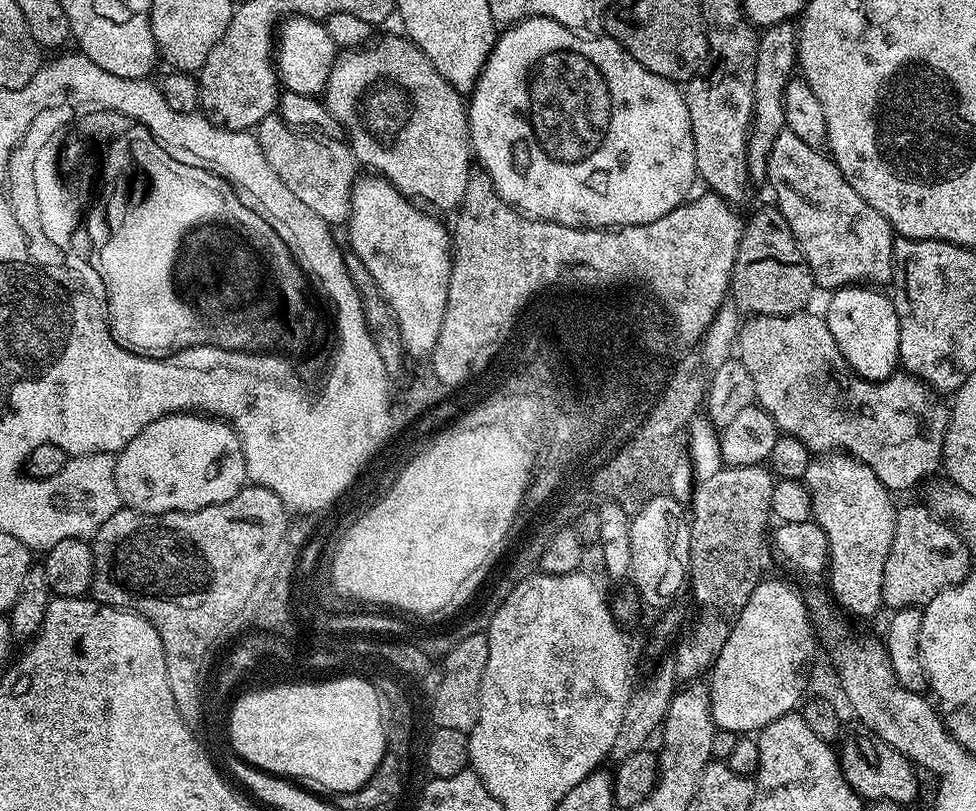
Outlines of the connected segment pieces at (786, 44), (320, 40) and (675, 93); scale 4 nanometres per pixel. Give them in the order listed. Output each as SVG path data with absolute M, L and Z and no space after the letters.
M785 22L763 29L756 42L756 65L754 66L754 110L752 127L748 133L748 174L749 177L763 177L768 171L770 146L774 138L785 131L784 91L788 81L793 79L798 68L796 37L798 28L795 23Z
M289 16L279 25L274 40L274 63L281 85L289 92L319 97L323 93L338 49L330 38L327 23L311 20L308 16Z
M532 16L529 20L520 20L516 24L505 27L503 31L496 37L496 44L492 47L491 54L488 55L488 61L484 64L484 68L480 72L480 77L476 80L476 86L470 93L470 99L466 104L468 114L468 138L470 141L471 151L474 153L478 164L481 164L483 175L490 178L492 188L511 208L515 208L517 212L521 212L524 216L529 216L532 220L553 220L556 224L562 226L570 226L571 228L603 228L611 230L613 228L625 228L626 226L634 226L635 224L649 224L658 218L662 218L666 214L670 214L670 210L674 210L679 204L685 203L689 199L688 191L692 188L692 183L697 183L696 174L696 155L694 154L694 134L690 126L690 110L686 110L686 102L681 85L675 80L667 80L658 74L654 74L650 70L646 70L646 66L642 66L642 62L638 62L633 58L618 41L612 39L607 34L599 34L593 40L587 40L584 34L579 31L562 26L558 22L554 22L550 18L542 18L541 16Z

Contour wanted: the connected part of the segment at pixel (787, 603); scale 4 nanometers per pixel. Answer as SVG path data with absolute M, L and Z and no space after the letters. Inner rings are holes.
M761 579L750 594L750 602L742 606L726 646L718 654L715 664L710 669L710 711L717 729L730 730L737 734L756 734L765 728L774 718L782 718L788 712L797 711L805 699L804 691L808 688L808 667L816 656L816 636L812 633L813 617L809 605L804 604L800 592L784 580Z

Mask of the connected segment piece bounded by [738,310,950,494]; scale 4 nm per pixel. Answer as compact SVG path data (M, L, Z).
M803 310L801 312L790 313L788 316L763 316L753 315L751 318L743 321L743 327L738 332L740 337L740 352L738 359L744 363L746 370L750 370L750 378L754 378L754 390L759 407L765 408L770 414L770 418L774 418L777 429L785 436L793 436L794 439L803 444L809 452L813 454L847 454L853 456L855 460L861 460L866 466L870 466L870 470L874 470L874 474L878 474L878 478L887 486L889 492L899 494L907 488L912 488L915 484L923 482L927 476L935 477L941 471L942 461L944 458L944 439L946 438L946 430L948 429L948 418L950 408L947 403L943 404L941 397L933 392L928 385L924 384L916 376L910 376L907 372L900 370L895 374L887 376L885 380L867 380L862 378L851 366L846 362L846 358L842 358L842 354L838 350L838 346L834 342L834 334L830 334L828 323L824 320L823 315L810 312L811 310Z

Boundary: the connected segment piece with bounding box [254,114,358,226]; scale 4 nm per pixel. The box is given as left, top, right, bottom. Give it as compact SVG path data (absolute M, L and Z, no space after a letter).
M278 114L262 118L262 122L254 129L254 135L266 162L270 162L270 170L274 170L274 174L278 174L282 182L286 182L290 194L294 194L298 202L310 206L310 210L314 210L314 214L318 214L318 218L322 218L329 226L343 225L347 221L352 183L357 178L358 165L355 156L352 155L352 149L343 139L323 134L316 137L311 131L293 128Z

